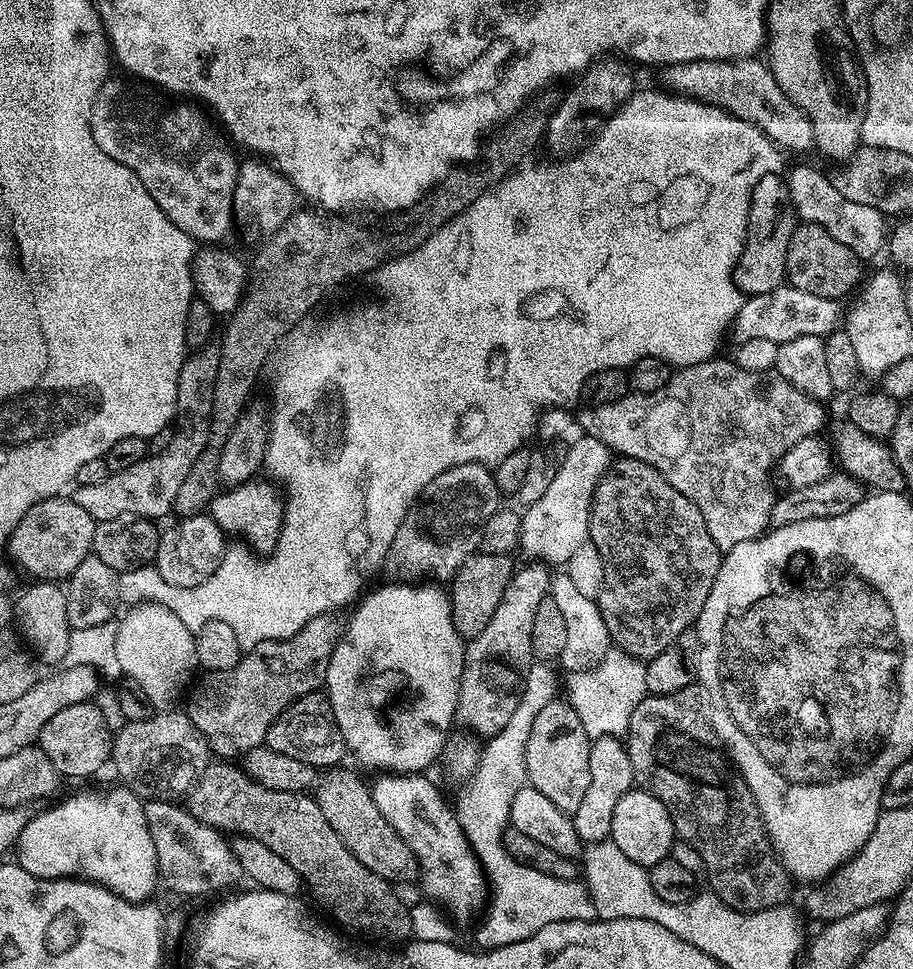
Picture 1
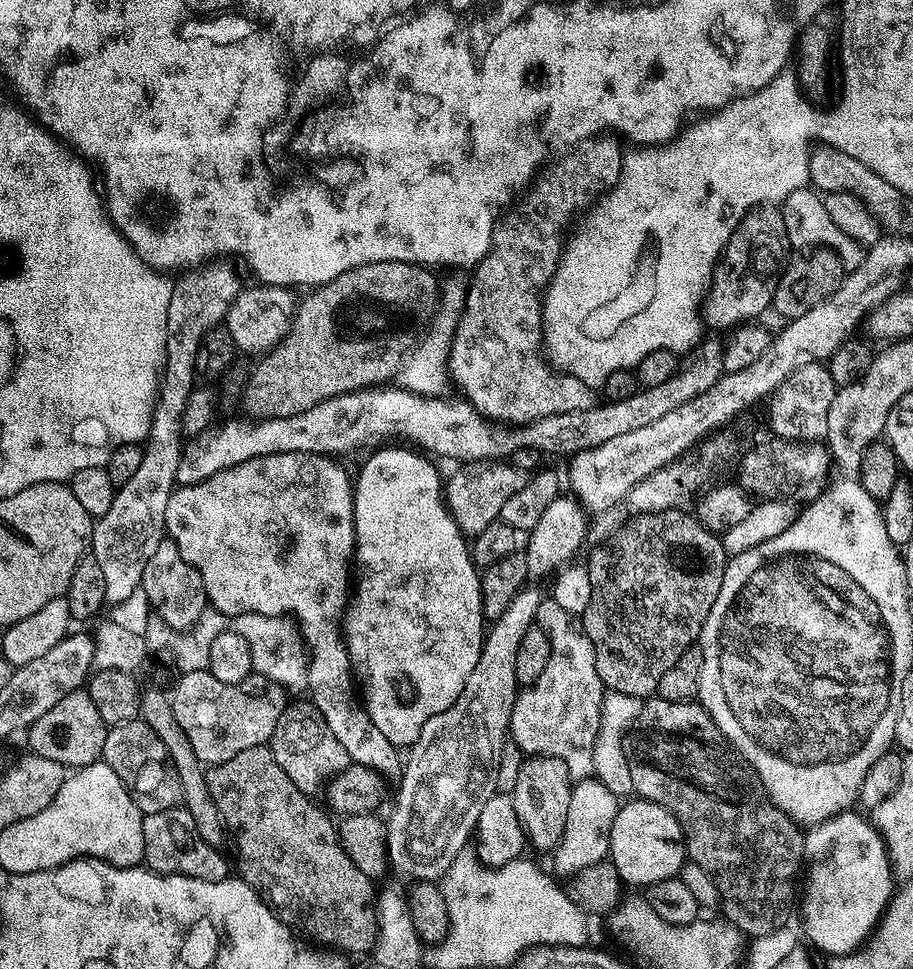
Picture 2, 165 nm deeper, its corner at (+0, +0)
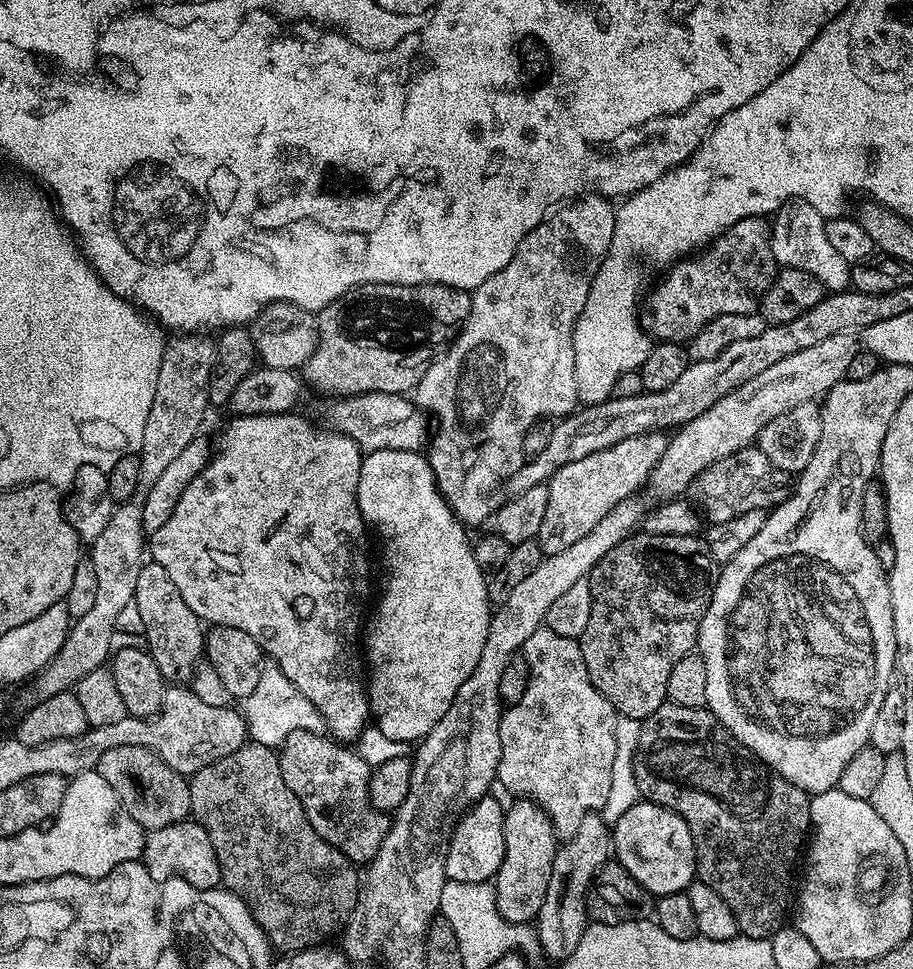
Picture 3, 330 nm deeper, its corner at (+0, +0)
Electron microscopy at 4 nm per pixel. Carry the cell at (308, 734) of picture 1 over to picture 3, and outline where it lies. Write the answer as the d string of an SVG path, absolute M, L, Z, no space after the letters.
M298 730L280 745L278 755L282 778L294 790L294 798L302 802L310 826L330 846L342 850L346 858L357 866L366 866L378 854L388 833L389 817L374 814L368 783L372 768L360 757L359 751L318 732Z

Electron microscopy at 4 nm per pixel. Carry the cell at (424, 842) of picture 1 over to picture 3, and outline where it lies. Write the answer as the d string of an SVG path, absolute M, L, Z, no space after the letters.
M279 412L271 418L262 416L236 416L224 432L224 449L209 459L208 465L198 474L178 498L170 518L150 536L150 556L155 564L162 566L170 574L182 602L194 610L196 617L208 626L230 626L246 630L254 642L258 642L265 653L298 686L302 694L320 711L324 717L327 731L337 741L352 742L364 731L370 720L370 705L365 681L360 680L362 668L362 616L360 603L364 600L364 591L368 588L368 536L366 525L358 510L358 474L362 459L361 448L348 436L340 432L312 428L308 420L297 414Z

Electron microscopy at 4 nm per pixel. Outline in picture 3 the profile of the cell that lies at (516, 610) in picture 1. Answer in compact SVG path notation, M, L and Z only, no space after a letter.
M663 431L645 432L594 454L586 454L586 458L578 458L578 462L570 462L555 472L547 481L550 502L546 502L546 518L542 518L538 537L541 553L549 556L558 554L558 550L566 550L566 546L574 546L574 542L586 538L586 534L590 534L590 530L594 530L614 506L622 500L633 499L639 493L636 491L647 485L654 466L662 458L665 445Z

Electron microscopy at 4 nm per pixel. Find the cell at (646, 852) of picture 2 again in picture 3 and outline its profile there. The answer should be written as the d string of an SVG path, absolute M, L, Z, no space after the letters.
M636 803L626 814L622 814L611 829L610 840L614 845L614 856L618 863L653 897L685 891L697 879L696 843L692 841L690 830L681 816L660 804Z

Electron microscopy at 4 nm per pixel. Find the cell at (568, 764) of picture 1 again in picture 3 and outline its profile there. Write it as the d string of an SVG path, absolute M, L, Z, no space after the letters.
M520 798L507 805L504 814L504 857L494 877L496 905L504 920L511 924L535 921L546 898L546 886L550 886L550 870L554 866L557 847L557 834L539 804Z

